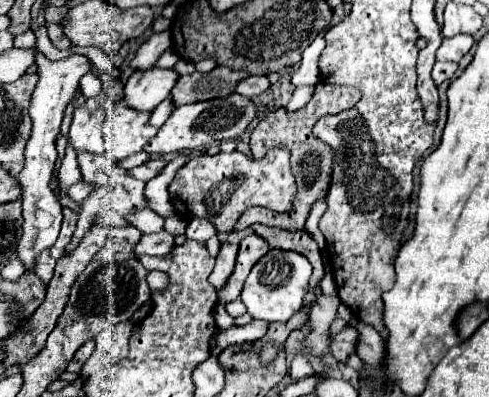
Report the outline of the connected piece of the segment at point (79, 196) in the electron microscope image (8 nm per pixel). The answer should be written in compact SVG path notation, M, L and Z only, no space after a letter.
M81 178L76 184L68 188L67 194L69 194L69 198L73 202L83 202L89 196L91 190L93 190L93 186L91 184L85 184L85 181Z

